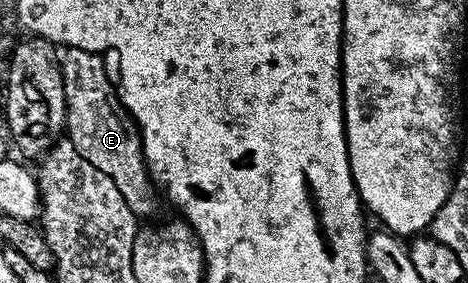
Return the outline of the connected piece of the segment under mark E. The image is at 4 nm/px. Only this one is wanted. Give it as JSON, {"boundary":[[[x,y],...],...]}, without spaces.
{"boundary":[[[78,47],[68,48],[60,56],[61,76],[65,86],[65,127],[67,137],[79,149],[79,153],[99,173],[107,173],[115,183],[115,189],[123,195],[123,201],[134,215],[144,217],[157,207],[155,184],[149,177],[145,165],[145,154],[141,148],[141,132],[121,104],[118,88],[109,80],[109,71],[100,54],[84,51]]]}

